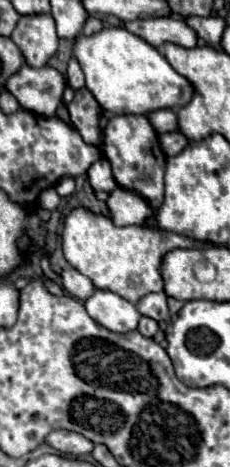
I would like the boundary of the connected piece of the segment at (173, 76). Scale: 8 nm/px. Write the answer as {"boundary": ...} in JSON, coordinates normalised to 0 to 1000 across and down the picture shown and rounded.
{"boundary":[[[457,58],[396,79],[343,75],[317,113],[370,156],[378,191],[457,238],[509,246],[648,246],[691,233],[796,229],[848,203],[848,186],[665,96],[535,58]]]}

